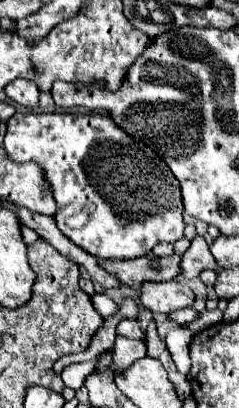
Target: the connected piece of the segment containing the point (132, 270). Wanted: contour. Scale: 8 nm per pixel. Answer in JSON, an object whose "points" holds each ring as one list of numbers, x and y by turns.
{"points":[[153,254,135,260,99,260,99,266,117,276,121,284,141,286,143,282,169,282,179,276,179,256,157,258]]}

